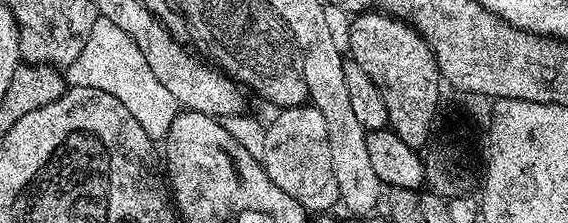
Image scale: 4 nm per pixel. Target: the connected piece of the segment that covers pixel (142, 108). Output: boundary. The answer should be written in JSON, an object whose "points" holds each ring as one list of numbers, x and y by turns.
{"points":[[98,18,96,25,92,25,92,33,88,33,88,41,84,49,80,49,80,57,72,61,65,68,64,78,70,87,87,87,88,89,104,89,104,93,112,93,126,106,128,113,140,121,144,133,155,141,165,140,172,121,179,113,178,102,172,93,168,93,165,85,160,85,156,73,144,61,144,53,140,53,140,45,114,25,112,21]]}

